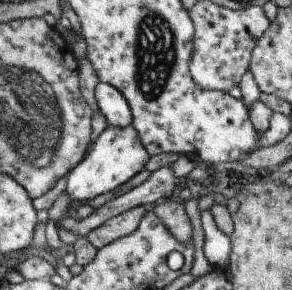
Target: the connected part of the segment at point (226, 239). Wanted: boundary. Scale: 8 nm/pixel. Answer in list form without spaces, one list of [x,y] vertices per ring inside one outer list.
[[[210,209],[201,212],[201,222],[205,232],[203,251],[206,260],[213,268],[228,267],[231,255],[231,238],[218,230]]]

